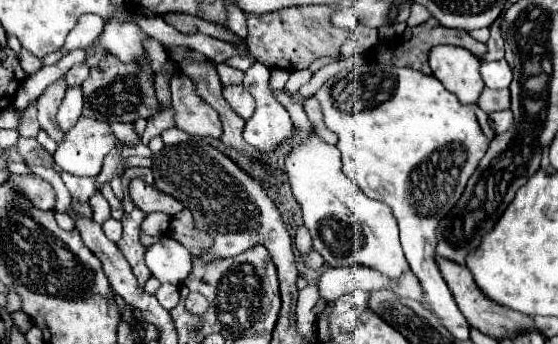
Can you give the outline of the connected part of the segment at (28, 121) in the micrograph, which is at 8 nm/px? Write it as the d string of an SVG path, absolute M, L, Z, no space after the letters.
M29 105L21 119L19 119L19 129L17 129L23 137L35 137L37 131L39 131L39 123L37 123L37 111L35 111L35 105Z

